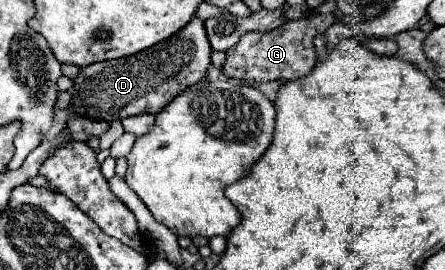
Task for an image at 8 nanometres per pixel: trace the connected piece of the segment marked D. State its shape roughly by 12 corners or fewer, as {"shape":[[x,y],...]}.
{"shape":[[195,16],[165,42],[95,62],[71,108],[91,120],[159,114],[211,66]]}

